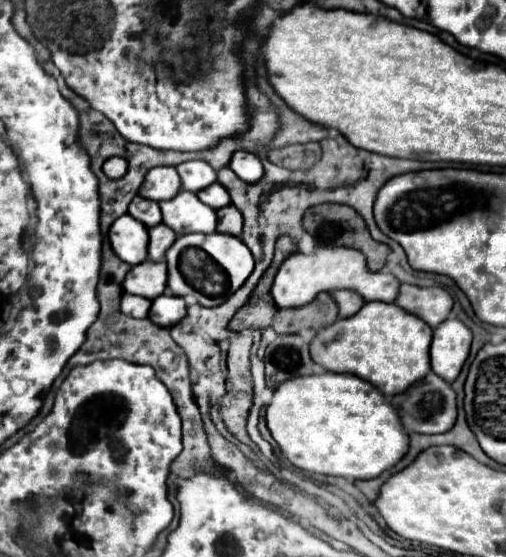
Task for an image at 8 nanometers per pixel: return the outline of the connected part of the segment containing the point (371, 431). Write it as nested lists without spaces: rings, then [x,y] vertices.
[[[323,373],[323,375],[307,375],[307,377],[301,377],[301,379],[289,379],[289,383],[283,383],[275,395],[273,395],[273,401],[271,405],[267,407],[267,427],[273,435],[273,439],[277,441],[277,445],[281,447],[281,451],[285,453],[285,457],[299,469],[303,471],[309,471],[309,473],[321,473],[321,475],[339,475],[339,477],[347,477],[347,479],[375,479],[379,477],[383,471],[391,469],[393,465],[397,465],[409,451],[409,435],[405,433],[403,429],[403,423],[399,419],[399,413],[397,409],[391,405],[391,399],[385,397],[375,385],[371,385],[369,381],[365,379],[359,379],[359,377],[353,377],[349,373]]]

